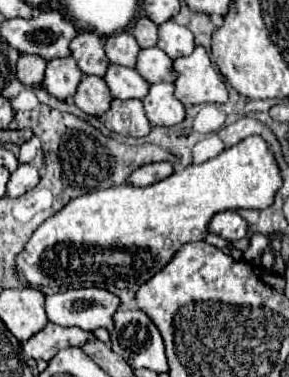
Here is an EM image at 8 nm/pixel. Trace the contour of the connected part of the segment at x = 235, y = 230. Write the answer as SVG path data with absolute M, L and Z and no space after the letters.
M237 211L215 213L209 221L209 233L215 233L227 241L237 241L247 237L247 221Z

